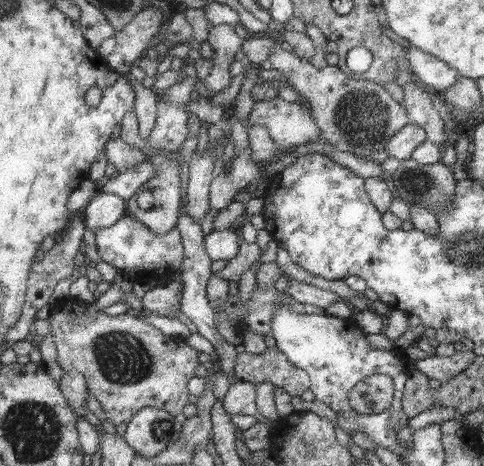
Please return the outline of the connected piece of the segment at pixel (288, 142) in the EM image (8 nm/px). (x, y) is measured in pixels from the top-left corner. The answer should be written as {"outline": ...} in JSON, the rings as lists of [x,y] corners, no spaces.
{"outline":[[[278,96],[270,101],[256,100],[248,116],[248,122],[249,124],[264,126],[284,155],[288,154],[287,152],[292,146],[310,144],[321,134],[321,128],[318,128],[310,111],[304,111],[297,103],[291,103]]]}

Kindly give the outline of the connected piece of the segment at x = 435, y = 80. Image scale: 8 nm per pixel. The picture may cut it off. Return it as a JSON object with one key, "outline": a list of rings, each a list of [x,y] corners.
{"outline":[[[410,46],[406,50],[413,73],[424,86],[432,86],[436,91],[444,92],[461,76],[455,68],[415,46]]]}

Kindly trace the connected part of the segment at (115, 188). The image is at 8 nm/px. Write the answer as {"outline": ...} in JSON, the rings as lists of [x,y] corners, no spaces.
{"outline":[[[147,157],[144,162],[137,164],[126,172],[119,173],[117,177],[107,178],[101,192],[116,194],[128,200],[136,195],[139,188],[147,183],[157,173],[157,165]]]}

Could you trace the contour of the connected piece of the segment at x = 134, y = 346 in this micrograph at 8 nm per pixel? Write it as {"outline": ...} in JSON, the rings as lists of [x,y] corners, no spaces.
{"outline":[[[71,297],[51,307],[48,322],[58,351],[58,366],[65,372],[75,370],[85,376],[89,393],[98,400],[106,421],[110,421],[114,427],[120,423],[128,425],[142,408],[159,408],[176,417],[182,414],[182,408],[190,402],[186,382],[196,376],[198,352],[190,348],[186,340],[164,336],[148,322],[128,313],[112,316],[98,310],[94,303],[88,304]]]}

